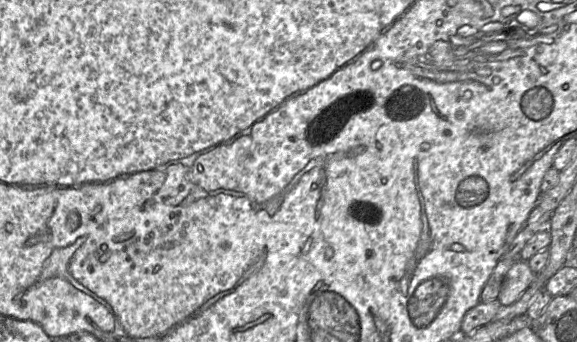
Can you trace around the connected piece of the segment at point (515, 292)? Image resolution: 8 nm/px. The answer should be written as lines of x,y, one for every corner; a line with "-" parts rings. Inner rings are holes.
517,259
508,270
498,295
501,305
511,305
530,286
535,279
535,273
529,267
527,261

